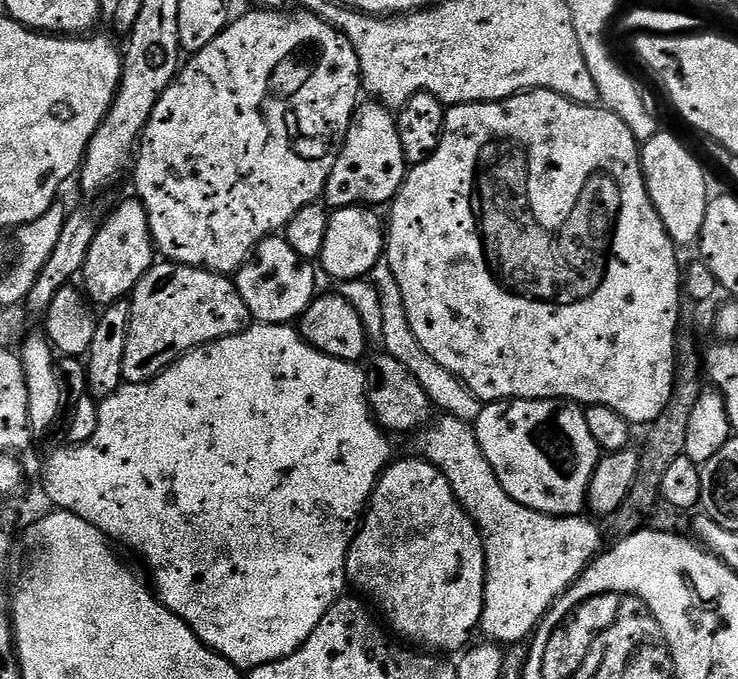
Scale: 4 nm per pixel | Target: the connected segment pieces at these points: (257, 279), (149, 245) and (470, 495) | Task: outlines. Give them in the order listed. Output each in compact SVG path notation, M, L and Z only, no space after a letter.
M277 234L261 242L234 279L255 323L291 325L299 321L318 295L316 268L313 261L302 259L290 242Z
M139 198L131 199L122 201L108 217L103 217L94 242L90 242L90 254L86 254L82 273L82 288L93 305L117 304L131 297L140 279L157 263L158 253L152 240L146 206Z
M441 415L439 419L433 419L423 429L422 456L435 468L439 468L440 473L448 479L458 502L470 514L470 518L480 530L480 537L484 540L486 574L484 575L484 609L479 631L485 632L488 635L485 637L489 641L501 646L511 646L520 641L527 641L531 637L531 632L536 627L539 629L542 621L549 615L548 607L564 591L568 592L571 589L572 583L584 573L584 569L601 551L600 528L595 524L597 523L595 519L584 520L583 515L547 516L538 510L530 510L514 502L514 498L510 498L510 494L502 490L502 482L498 482L490 462L486 462L486 454L482 454L480 444L476 441L473 425L467 420L459 420L453 416Z

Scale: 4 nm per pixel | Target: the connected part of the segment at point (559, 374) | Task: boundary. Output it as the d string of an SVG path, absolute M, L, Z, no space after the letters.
M529 90L511 96L508 100L495 100L493 104L453 104L444 113L444 136L440 139L438 150L426 162L411 165L408 175L404 177L404 184L396 199L391 201L392 217L386 220L386 259L390 270L394 270L394 278L398 278L398 286L402 286L402 298L406 302L406 318L410 318L410 330L414 330L414 338L422 342L422 350L434 358L446 370L450 370L462 381L469 392L479 400L495 402L498 400L566 400L581 406L606 406L622 418L626 418L633 426L651 425L659 418L666 404L670 402L672 388L676 380L675 330L678 329L680 303L682 299L682 264L676 257L677 245L673 244L658 210L652 205L648 187L644 181L644 171L640 165L641 145L634 138L634 134L618 118L618 114L608 111L603 106L590 104L576 104L556 92L543 90Z

